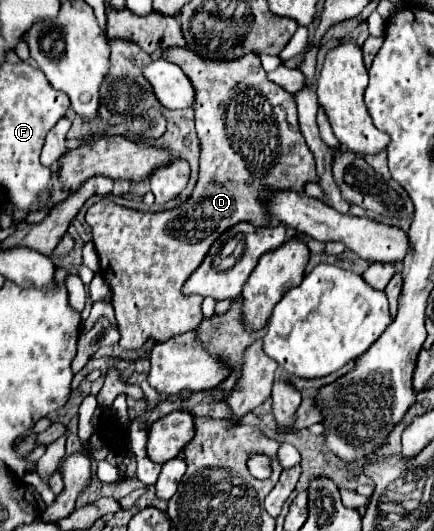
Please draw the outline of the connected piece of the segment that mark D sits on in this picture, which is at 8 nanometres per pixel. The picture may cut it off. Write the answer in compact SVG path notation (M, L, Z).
M172 48L170 52L164 52L162 58L180 66L196 92L196 134L202 146L196 188L184 204L164 212L138 212L122 208L112 200L100 200L86 212L86 222L92 228L92 242L100 258L100 274L112 290L112 306L116 310L116 322L122 334L120 346L126 350L138 350L150 338L154 342L166 342L172 336L196 330L204 318L200 302L186 302L182 286L194 268L202 264L214 240L218 240L222 232L238 222L250 222L252 226L260 228L270 226L270 214L264 204L266 194L282 190L302 192L308 182L320 182L314 156L306 148L298 128L294 96L266 80L266 72L258 56L246 54L238 60L206 60L188 48Z

